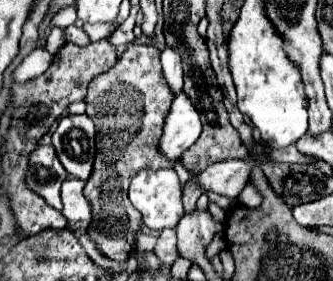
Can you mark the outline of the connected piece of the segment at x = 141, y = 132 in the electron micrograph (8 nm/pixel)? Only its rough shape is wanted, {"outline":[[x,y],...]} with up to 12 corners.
{"outline":[[129,44],[85,102],[97,130],[83,188],[103,256],[135,254],[127,198],[173,102],[159,50]]}

